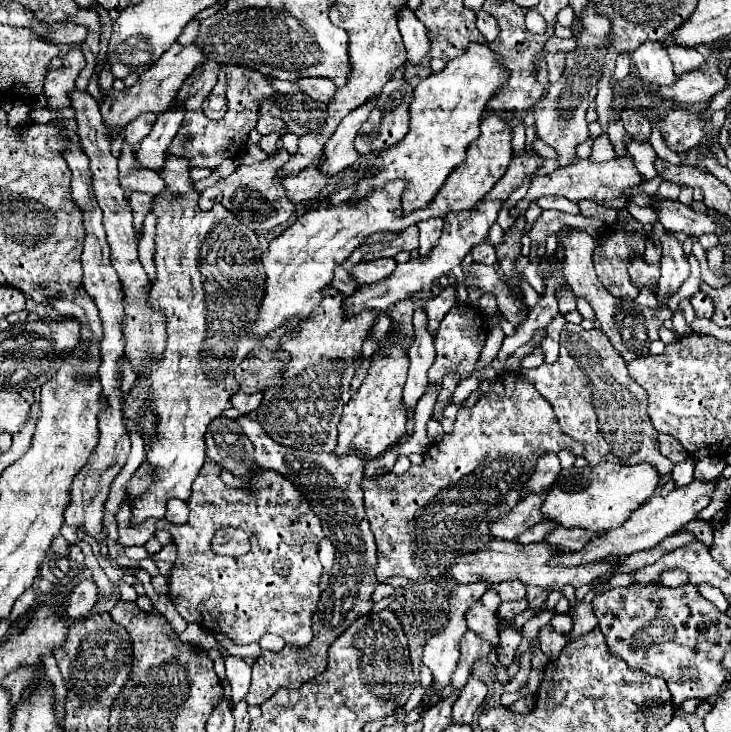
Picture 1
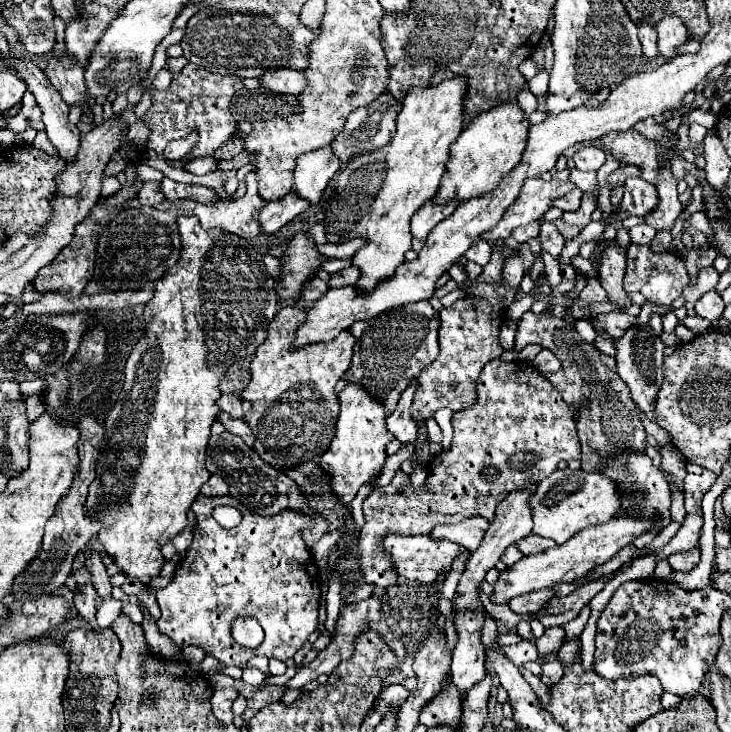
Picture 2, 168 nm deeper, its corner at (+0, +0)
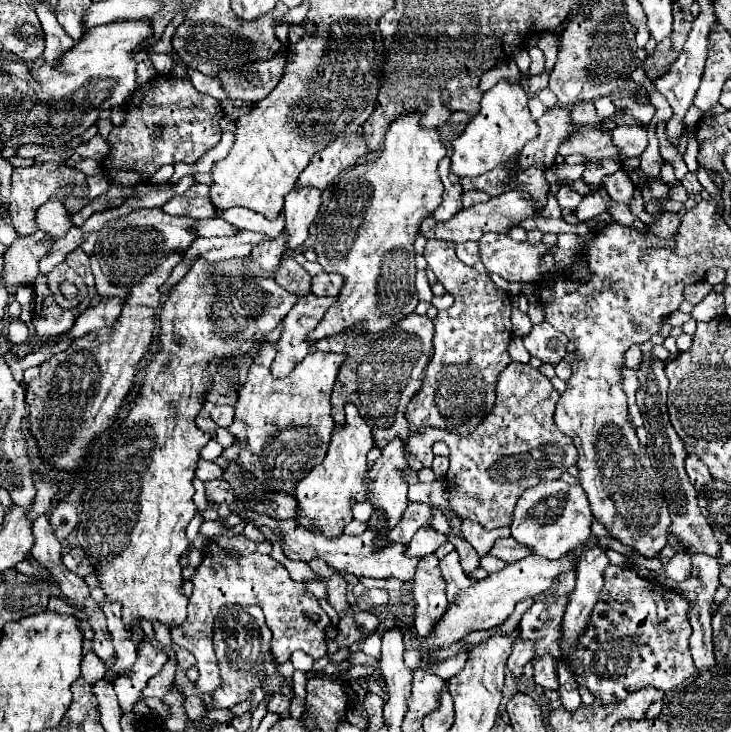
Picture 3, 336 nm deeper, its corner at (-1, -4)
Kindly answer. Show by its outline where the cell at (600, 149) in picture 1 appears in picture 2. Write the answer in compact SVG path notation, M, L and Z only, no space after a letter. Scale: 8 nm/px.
M581 148L573 156L573 160L575 160L577 170L593 170L593 172L597 172L605 162L605 154L599 148Z

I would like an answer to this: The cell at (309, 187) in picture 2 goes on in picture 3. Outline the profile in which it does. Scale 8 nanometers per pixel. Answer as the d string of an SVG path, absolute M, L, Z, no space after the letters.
M296 186L286 194L284 216L286 230L290 232L288 248L298 248L308 236L308 228L316 218L322 204L322 190L314 186Z

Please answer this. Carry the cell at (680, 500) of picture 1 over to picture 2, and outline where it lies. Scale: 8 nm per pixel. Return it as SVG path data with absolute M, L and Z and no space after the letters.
M615 516L615 518L611 518L609 522L605 522L601 526L589 526L585 530L577 532L577 536L569 538L569 542L565 542L563 546L553 546L553 548L545 550L545 552L523 556L517 564L507 566L503 572L499 572L499 580L495 582L491 602L507 604L511 598L533 592L533 590L551 588L551 586L561 584L561 582L569 584L569 582L585 576L587 572L591 572L595 566L605 564L607 560L611 560L623 546L629 546L633 538L645 534L649 528L651 528L649 520L629 518L629 516Z

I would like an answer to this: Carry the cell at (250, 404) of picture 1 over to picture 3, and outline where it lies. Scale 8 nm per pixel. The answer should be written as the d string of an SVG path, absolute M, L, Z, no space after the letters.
M214 406L212 408L212 420L218 426L222 426L222 428L228 428L230 426L232 416L234 416L234 408L232 406Z

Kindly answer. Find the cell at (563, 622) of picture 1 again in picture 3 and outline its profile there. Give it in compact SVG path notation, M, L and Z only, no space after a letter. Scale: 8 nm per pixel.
M550 654L534 660L534 682L546 690L558 690L554 658L550 658Z

